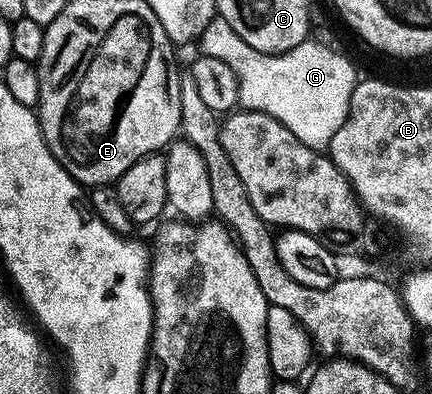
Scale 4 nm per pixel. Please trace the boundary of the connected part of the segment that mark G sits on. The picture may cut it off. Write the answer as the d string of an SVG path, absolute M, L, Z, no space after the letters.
M213 17L206 25L198 46L203 54L218 57L218 61L226 61L226 65L234 69L240 86L241 108L266 112L286 125L302 145L331 148L334 133L348 120L350 97L358 82L356 67L344 56L343 50L331 51L322 44L305 41L281 55L264 55L258 49L250 49L219 17Z

